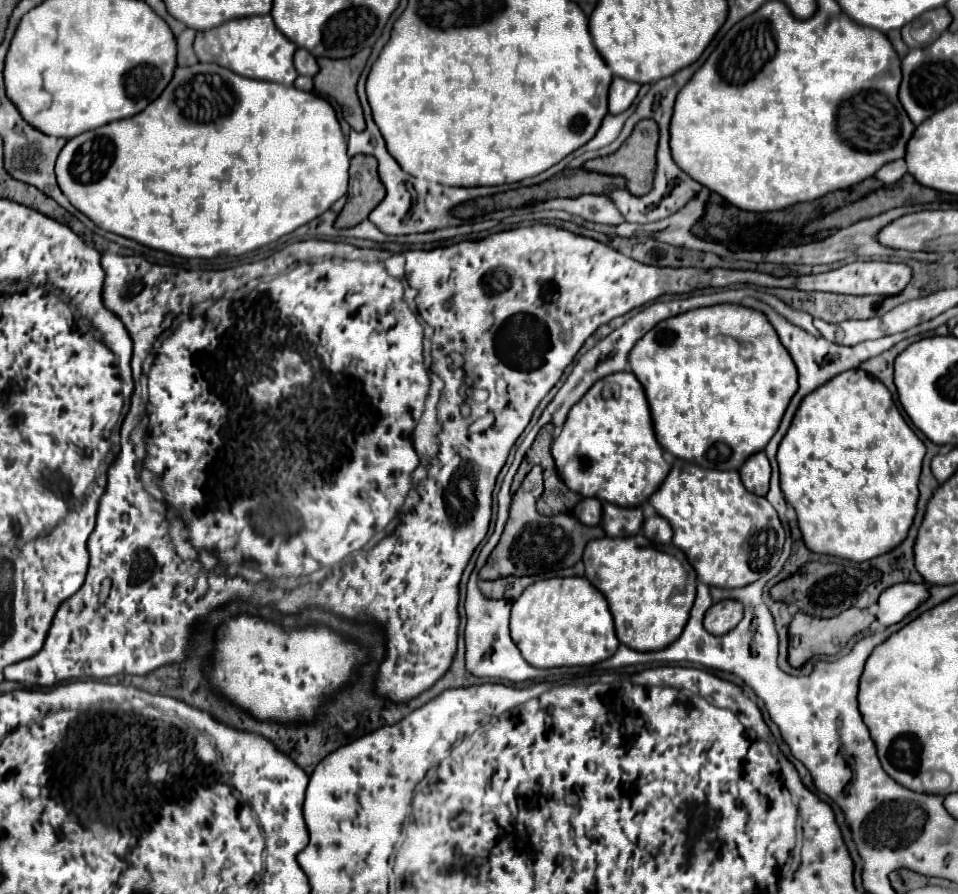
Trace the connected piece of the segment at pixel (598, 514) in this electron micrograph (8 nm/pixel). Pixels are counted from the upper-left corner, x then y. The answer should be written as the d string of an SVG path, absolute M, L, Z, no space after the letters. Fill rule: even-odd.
M586 498L576 506L572 516L584 526L598 526L602 522L602 502L596 498Z

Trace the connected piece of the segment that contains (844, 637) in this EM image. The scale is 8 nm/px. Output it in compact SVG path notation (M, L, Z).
M852 606L844 612L840 612L838 616L832 616L832 618L816 618L816 616L810 616L810 614L796 612L792 622L790 622L790 628L788 628L788 634L790 634L788 662L794 668L800 668L808 658L812 658L816 654L836 654L836 652L840 652L840 648L844 644L848 644L848 640L854 634L866 630L872 620L874 620L874 616L870 618L870 610L862 610L862 608L856 608L856 606Z

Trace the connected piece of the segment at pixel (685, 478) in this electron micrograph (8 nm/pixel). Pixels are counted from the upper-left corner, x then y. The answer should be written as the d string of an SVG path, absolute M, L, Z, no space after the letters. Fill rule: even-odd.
M676 460L672 466L672 472L666 476L662 486L648 498L650 506L664 516L674 530L674 540L676 548L680 548L692 568L698 574L698 580L704 582L706 586L718 586L718 588L738 588L746 586L750 582L756 582L764 570L772 568L784 546L784 528L776 516L776 510L766 498L758 498L750 492L740 482L740 474L736 470L722 472L722 470L702 470L698 466L692 466L690 470L686 468L684 462Z

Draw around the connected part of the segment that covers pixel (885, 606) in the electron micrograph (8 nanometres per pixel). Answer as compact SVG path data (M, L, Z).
M896 584L884 590L878 598L878 614L876 620L882 626L892 626L900 622L906 614L916 610L928 598L926 584Z

